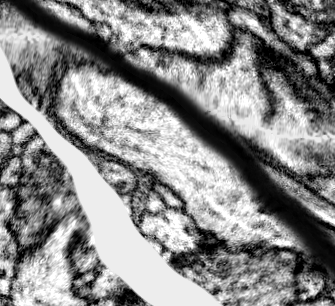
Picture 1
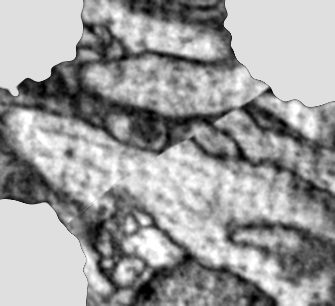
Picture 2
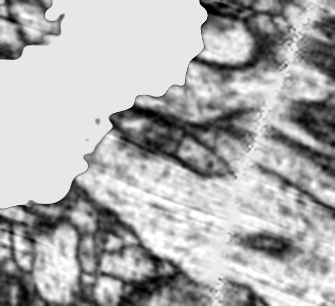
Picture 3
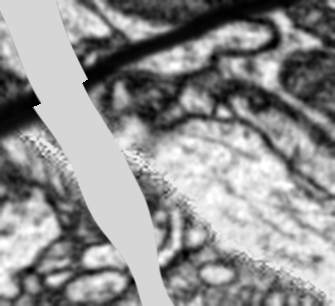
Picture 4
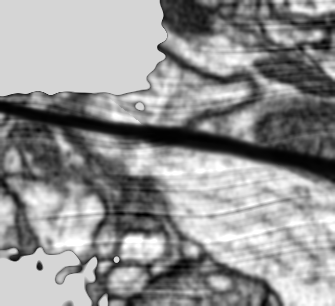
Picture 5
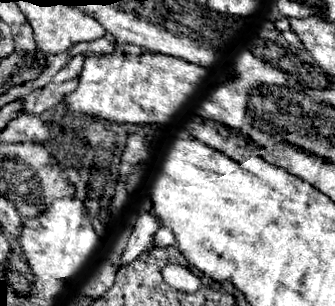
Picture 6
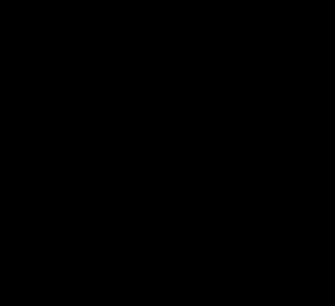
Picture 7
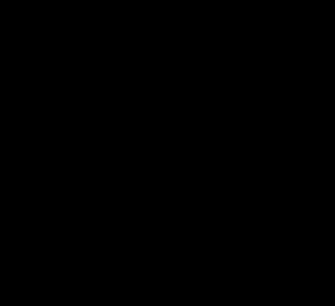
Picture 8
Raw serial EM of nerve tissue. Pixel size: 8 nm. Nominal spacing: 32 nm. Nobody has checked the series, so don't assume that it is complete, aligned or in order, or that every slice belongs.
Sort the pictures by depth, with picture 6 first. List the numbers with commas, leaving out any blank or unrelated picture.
6, 4, 5, 3, 1, 2

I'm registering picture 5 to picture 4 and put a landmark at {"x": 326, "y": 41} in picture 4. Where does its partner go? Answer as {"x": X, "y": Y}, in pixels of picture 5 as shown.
{"x": 300, "y": 87}

